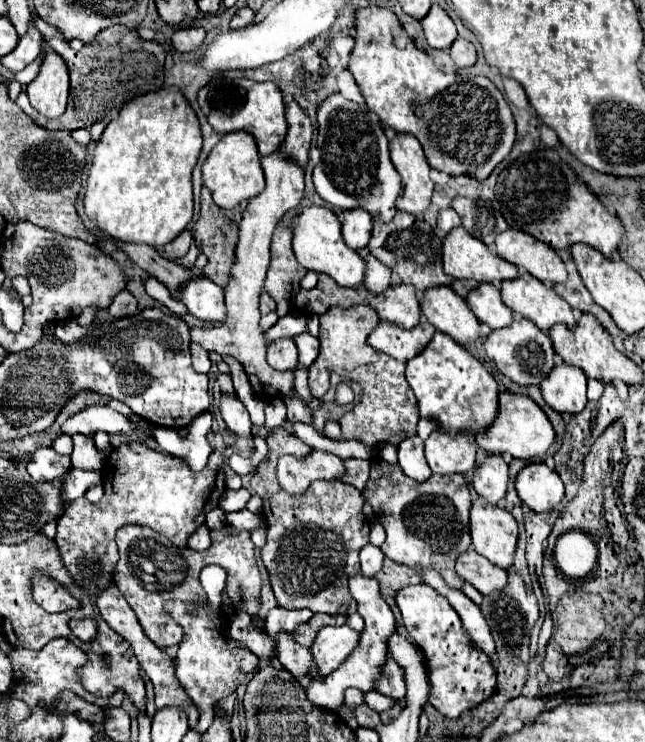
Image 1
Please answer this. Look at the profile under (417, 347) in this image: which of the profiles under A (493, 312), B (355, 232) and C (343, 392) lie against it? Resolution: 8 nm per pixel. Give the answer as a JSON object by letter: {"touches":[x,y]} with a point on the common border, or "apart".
{"A":"apart","B":"apart","C":"apart"}

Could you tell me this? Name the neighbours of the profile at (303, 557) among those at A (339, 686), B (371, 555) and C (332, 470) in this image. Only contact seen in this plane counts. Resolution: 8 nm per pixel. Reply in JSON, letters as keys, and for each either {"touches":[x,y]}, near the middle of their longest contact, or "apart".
{"A":{"touches":[350,592]},"B":{"touches":[359,559]},"C":{"touches":[309,485]}}

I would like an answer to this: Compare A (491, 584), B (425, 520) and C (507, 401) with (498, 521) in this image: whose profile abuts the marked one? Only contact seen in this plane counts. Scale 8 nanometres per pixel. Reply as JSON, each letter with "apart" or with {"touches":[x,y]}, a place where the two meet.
{"A":{"touches":[488,560]},"B":{"touches":[469,526]},"C":"apart"}

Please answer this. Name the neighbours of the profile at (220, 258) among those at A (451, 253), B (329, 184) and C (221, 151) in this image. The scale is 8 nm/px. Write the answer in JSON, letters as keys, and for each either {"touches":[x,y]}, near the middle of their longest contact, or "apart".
{"A":"apart","B":"apart","C":{"touches":[212,198]}}

